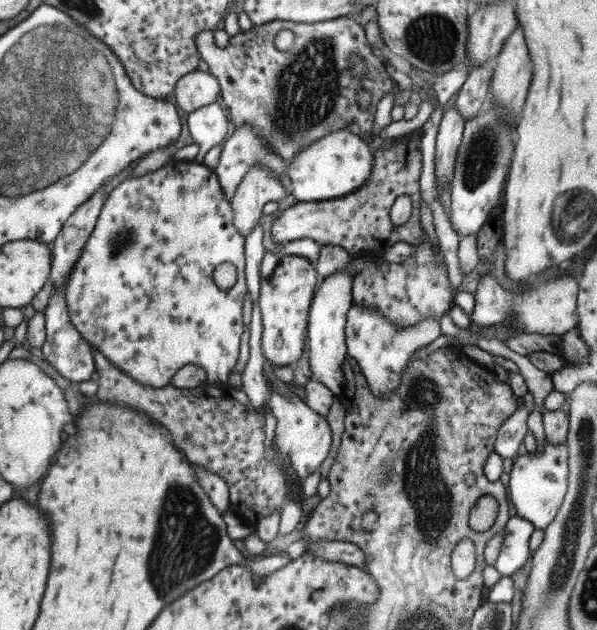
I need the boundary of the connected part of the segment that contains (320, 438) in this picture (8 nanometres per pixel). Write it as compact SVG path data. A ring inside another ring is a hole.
M272 392L268 398L268 407L276 421L272 444L277 446L276 451L278 451L280 458L283 458L283 456L290 458L291 467L303 480L322 464L329 451L331 444L330 429L326 424L325 417L316 414L294 394L284 396Z

